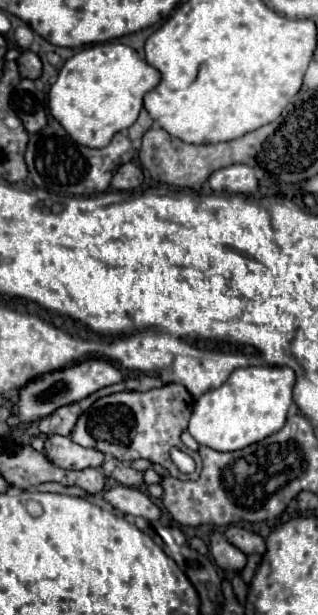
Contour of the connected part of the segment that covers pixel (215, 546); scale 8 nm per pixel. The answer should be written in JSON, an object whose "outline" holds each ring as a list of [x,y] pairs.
{"outline":[[[214,531],[210,535],[210,553],[216,561],[216,565],[224,571],[242,571],[246,565],[246,555],[236,549],[232,543],[226,541],[224,535],[220,535],[218,531]]]}

